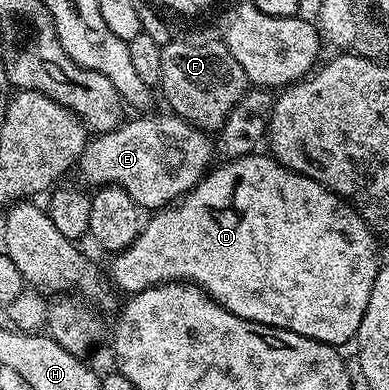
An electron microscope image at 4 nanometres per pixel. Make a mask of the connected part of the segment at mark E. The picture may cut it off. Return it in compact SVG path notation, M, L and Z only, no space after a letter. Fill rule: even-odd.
M166 115L139 116L111 132L92 135L79 155L77 172L91 186L118 184L143 210L158 210L176 203L203 179L212 165L213 140L180 116Z

